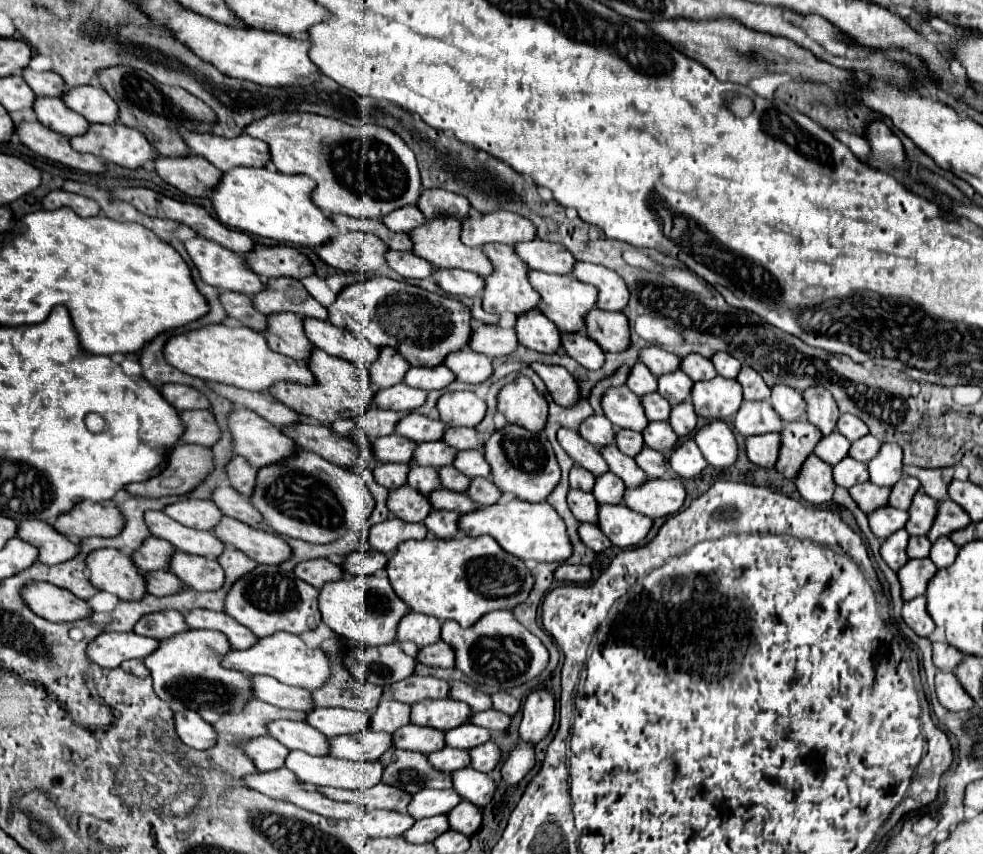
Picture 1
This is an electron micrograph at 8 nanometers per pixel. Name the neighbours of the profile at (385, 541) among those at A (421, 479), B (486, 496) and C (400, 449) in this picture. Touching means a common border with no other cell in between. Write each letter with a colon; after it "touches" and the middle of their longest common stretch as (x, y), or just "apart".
A: apart
B: apart
C: apart

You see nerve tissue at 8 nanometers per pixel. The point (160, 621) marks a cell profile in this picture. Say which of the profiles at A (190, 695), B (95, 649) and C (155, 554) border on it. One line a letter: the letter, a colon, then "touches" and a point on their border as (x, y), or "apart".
A: touches (175, 634)
B: touches (146, 636)
C: apart

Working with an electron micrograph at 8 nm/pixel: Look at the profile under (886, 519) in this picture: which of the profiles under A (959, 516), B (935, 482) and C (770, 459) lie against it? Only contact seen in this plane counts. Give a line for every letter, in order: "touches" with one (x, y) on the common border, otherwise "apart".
A: apart
B: apart
C: apart

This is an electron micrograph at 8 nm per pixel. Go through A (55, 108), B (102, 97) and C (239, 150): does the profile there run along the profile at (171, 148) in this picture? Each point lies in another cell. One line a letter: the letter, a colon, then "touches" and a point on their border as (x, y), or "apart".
A: apart
B: touches (113, 99)
C: touches (190, 132)

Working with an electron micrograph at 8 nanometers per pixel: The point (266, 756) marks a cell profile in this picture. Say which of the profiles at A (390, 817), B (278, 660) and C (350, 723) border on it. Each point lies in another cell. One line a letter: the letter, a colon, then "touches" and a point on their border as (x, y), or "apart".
A: apart
B: apart
C: apart

